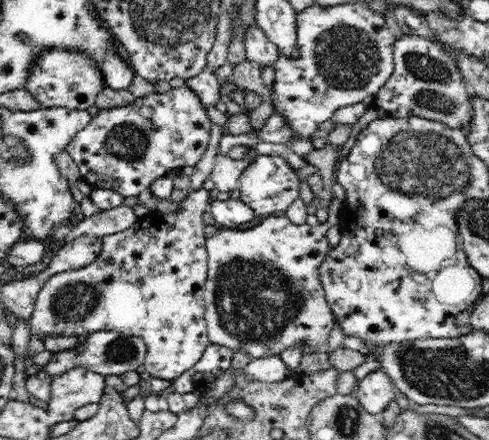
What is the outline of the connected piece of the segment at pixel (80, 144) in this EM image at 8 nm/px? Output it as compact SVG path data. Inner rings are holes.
M186 84L183 87L171 88L164 94L156 92L138 98L128 106L100 109L88 126L78 132L65 151L72 157L80 169L81 179L92 187L108 189L122 196L139 196L148 190L152 182L165 177L170 170L182 170L186 166L194 167L207 153L211 141L212 122L203 103L196 93ZM142 106L152 108L152 118L142 117Z

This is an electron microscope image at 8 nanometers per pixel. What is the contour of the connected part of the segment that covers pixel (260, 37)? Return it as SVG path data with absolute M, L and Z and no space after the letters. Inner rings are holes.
M258 25L247 28L245 33L245 49L246 58L261 69L266 65L273 65L279 55L276 45L268 40L266 33Z

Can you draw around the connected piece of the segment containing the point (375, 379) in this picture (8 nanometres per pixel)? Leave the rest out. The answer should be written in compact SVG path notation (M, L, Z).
M380 368L370 372L359 382L354 395L370 414L378 414L390 401L395 400L395 388L387 374Z

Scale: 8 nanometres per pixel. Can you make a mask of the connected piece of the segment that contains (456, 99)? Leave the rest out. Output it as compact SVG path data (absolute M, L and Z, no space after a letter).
M403 35L393 46L395 69L386 84L370 99L370 108L378 112L378 118L419 117L432 121L444 122L452 129L468 130L472 126L472 97L466 91L458 67L450 57L445 55L436 42L418 35Z

